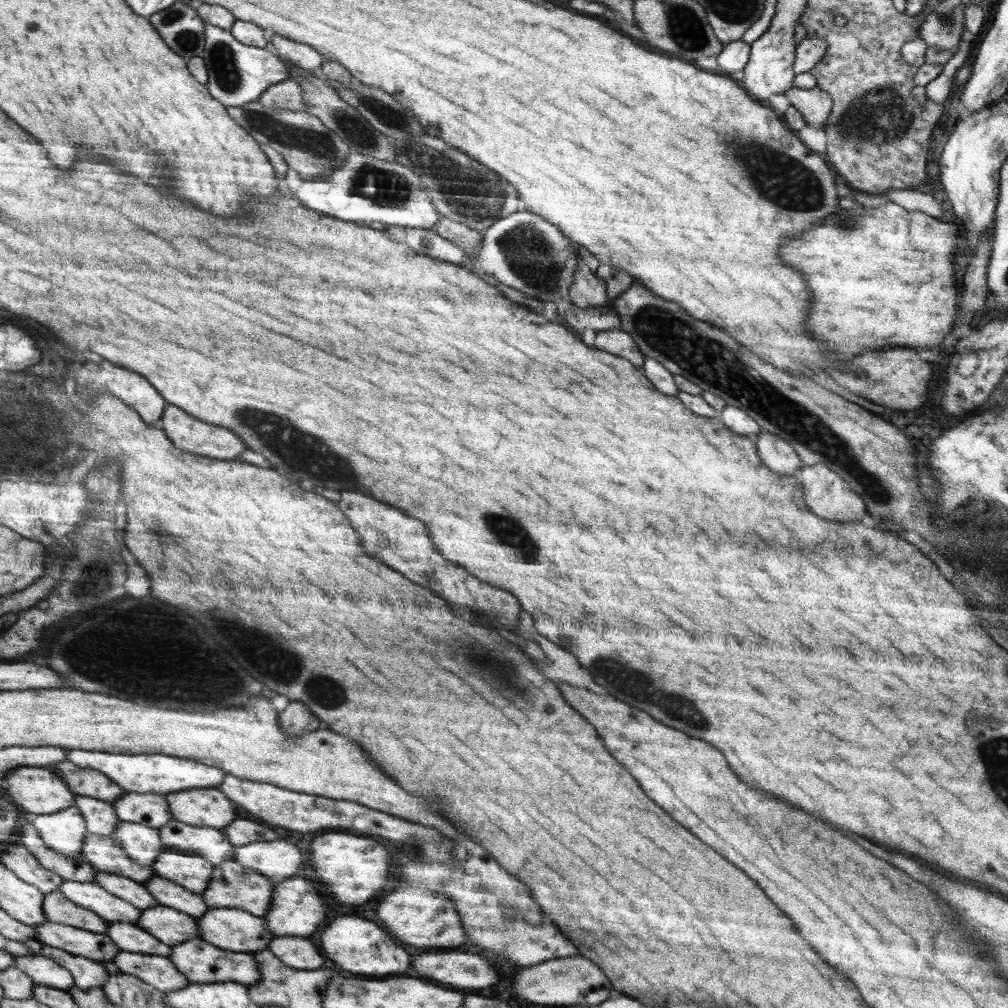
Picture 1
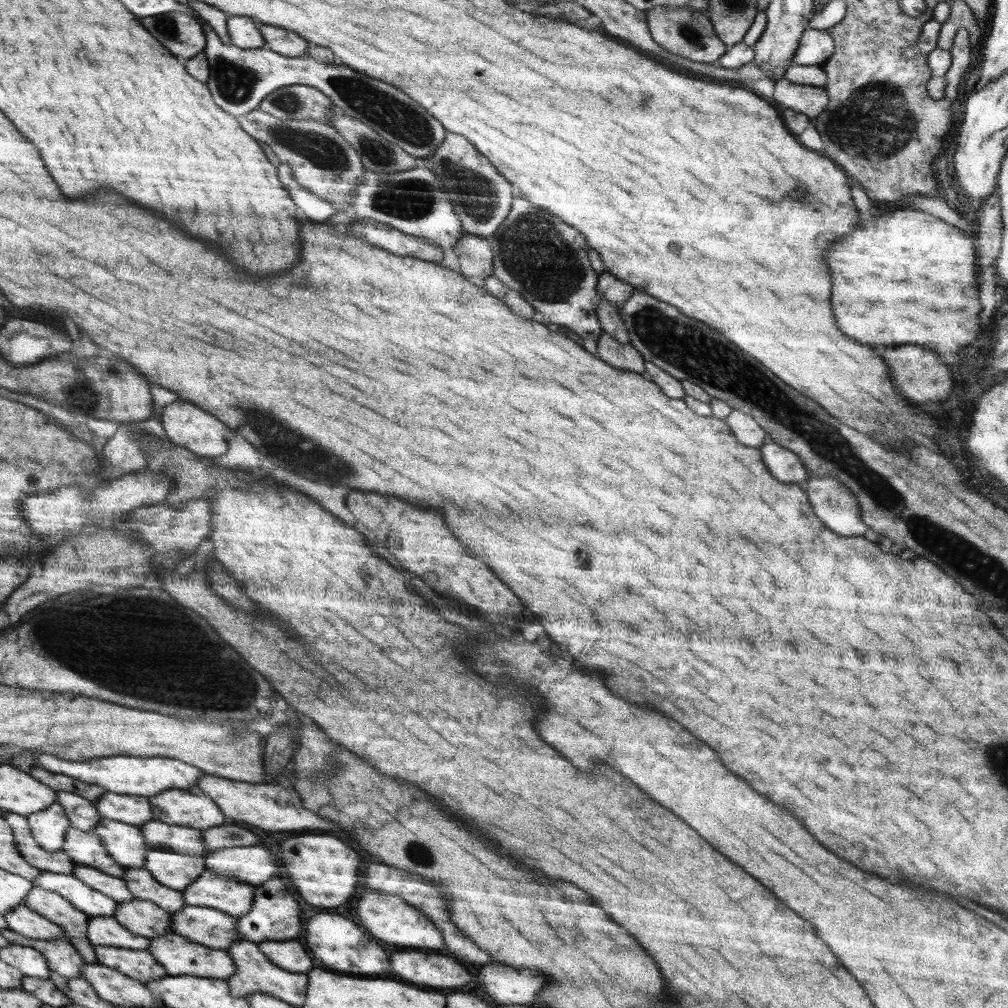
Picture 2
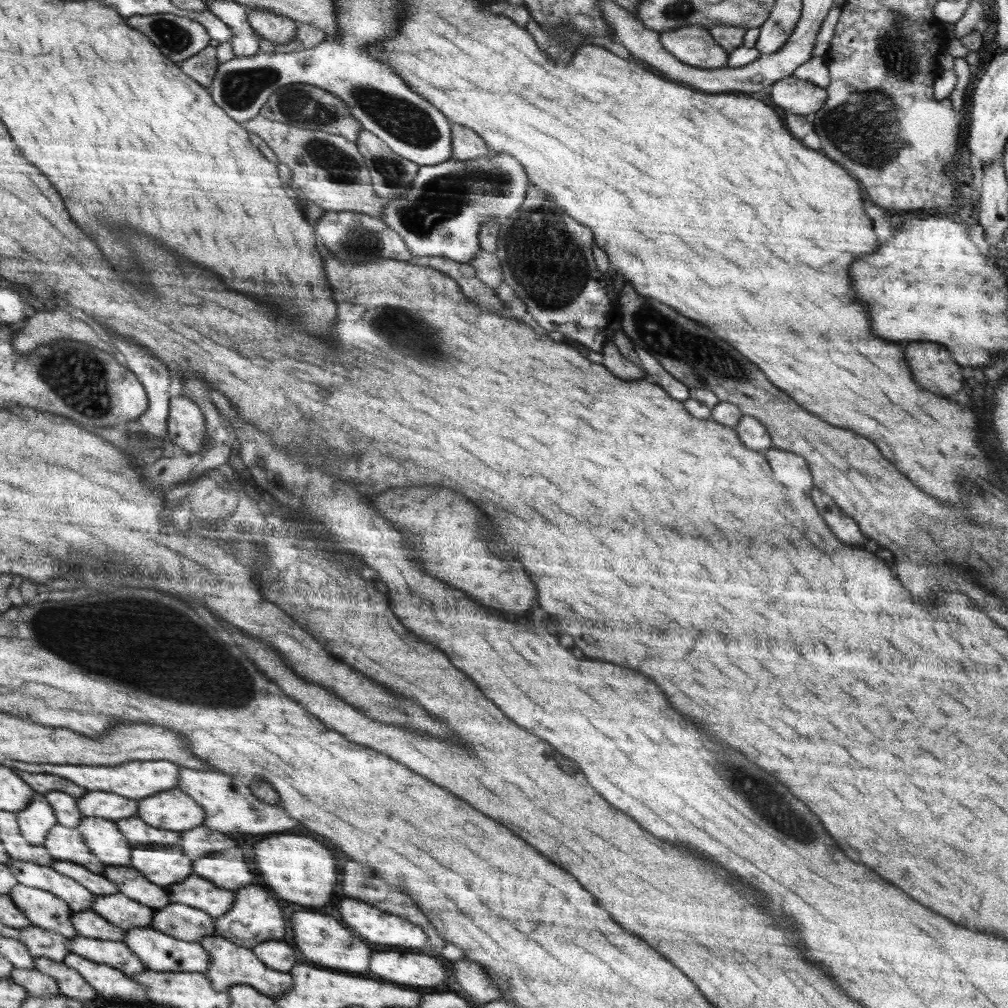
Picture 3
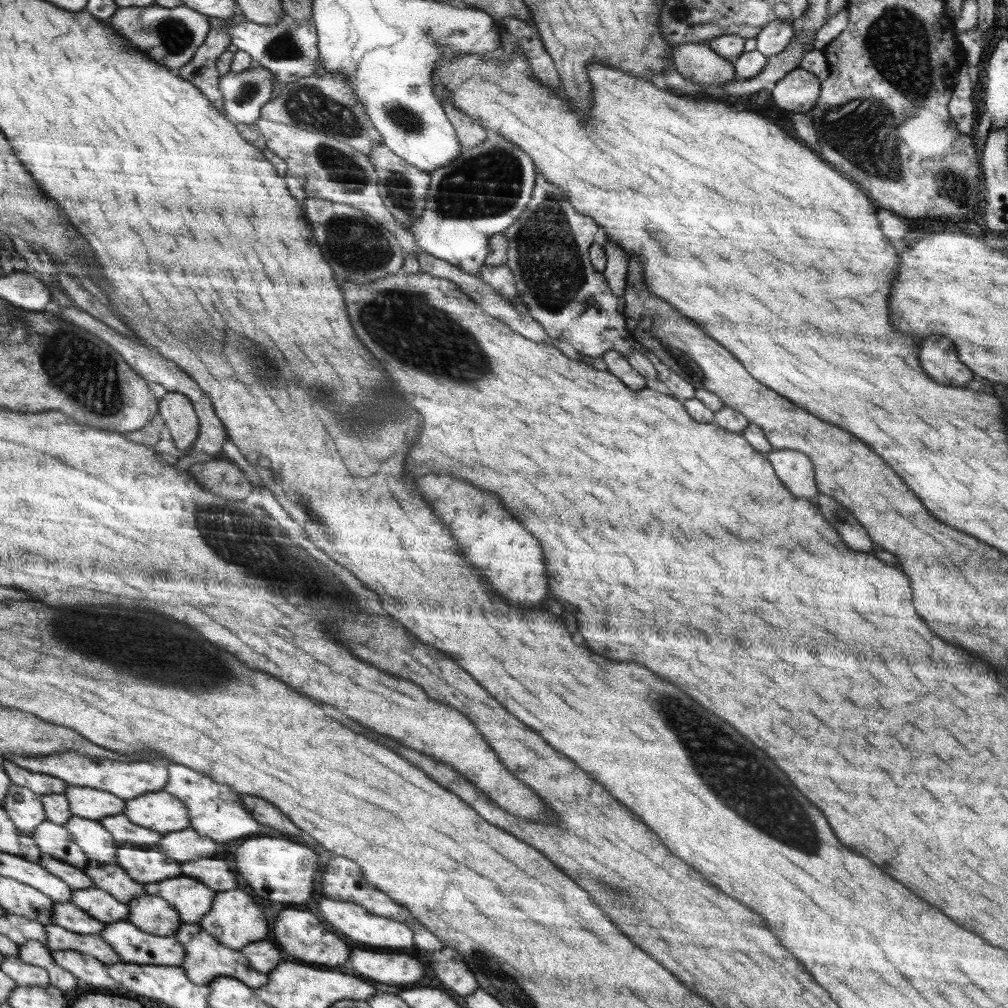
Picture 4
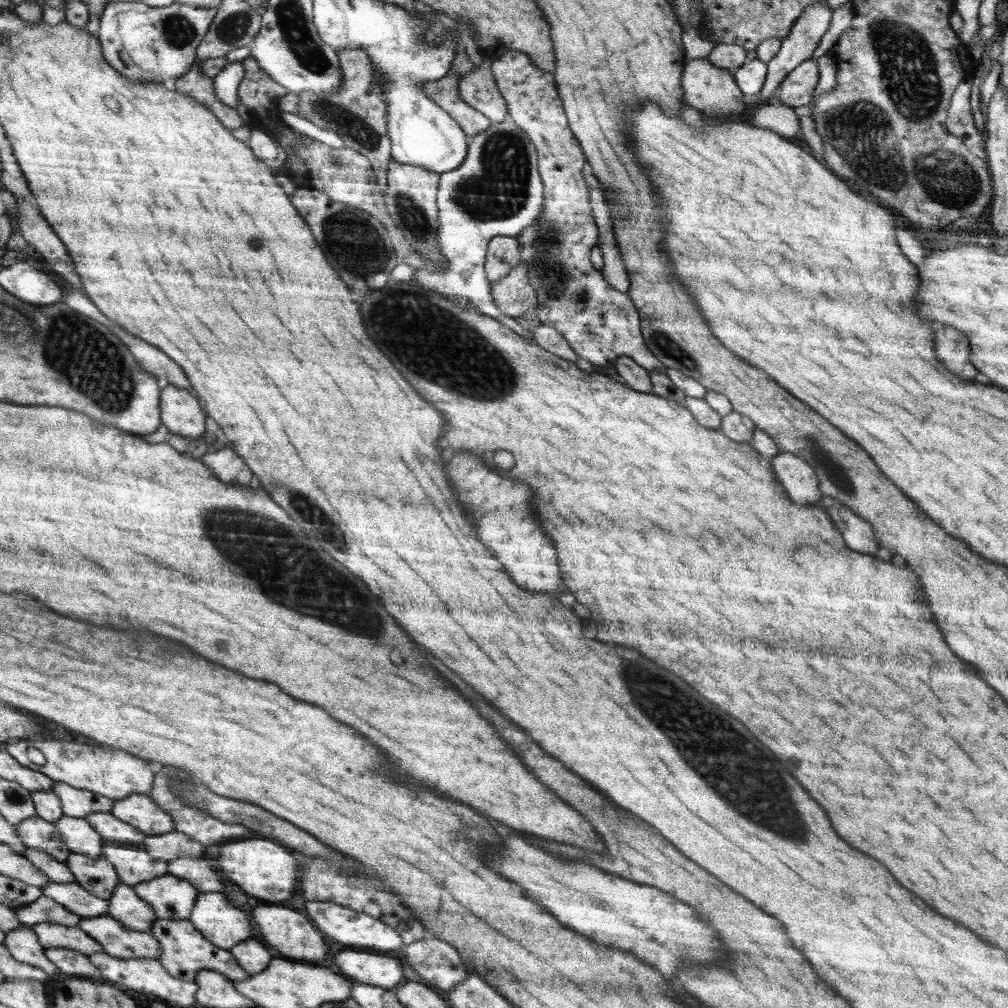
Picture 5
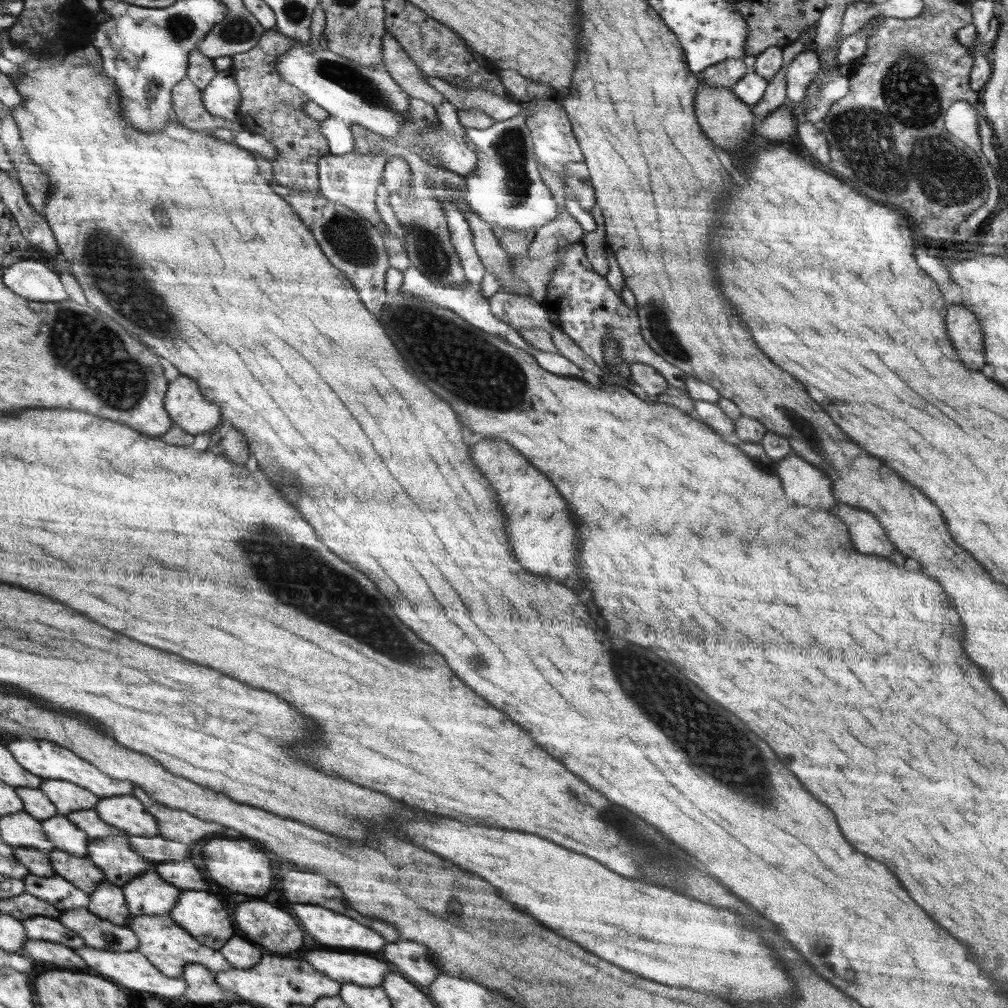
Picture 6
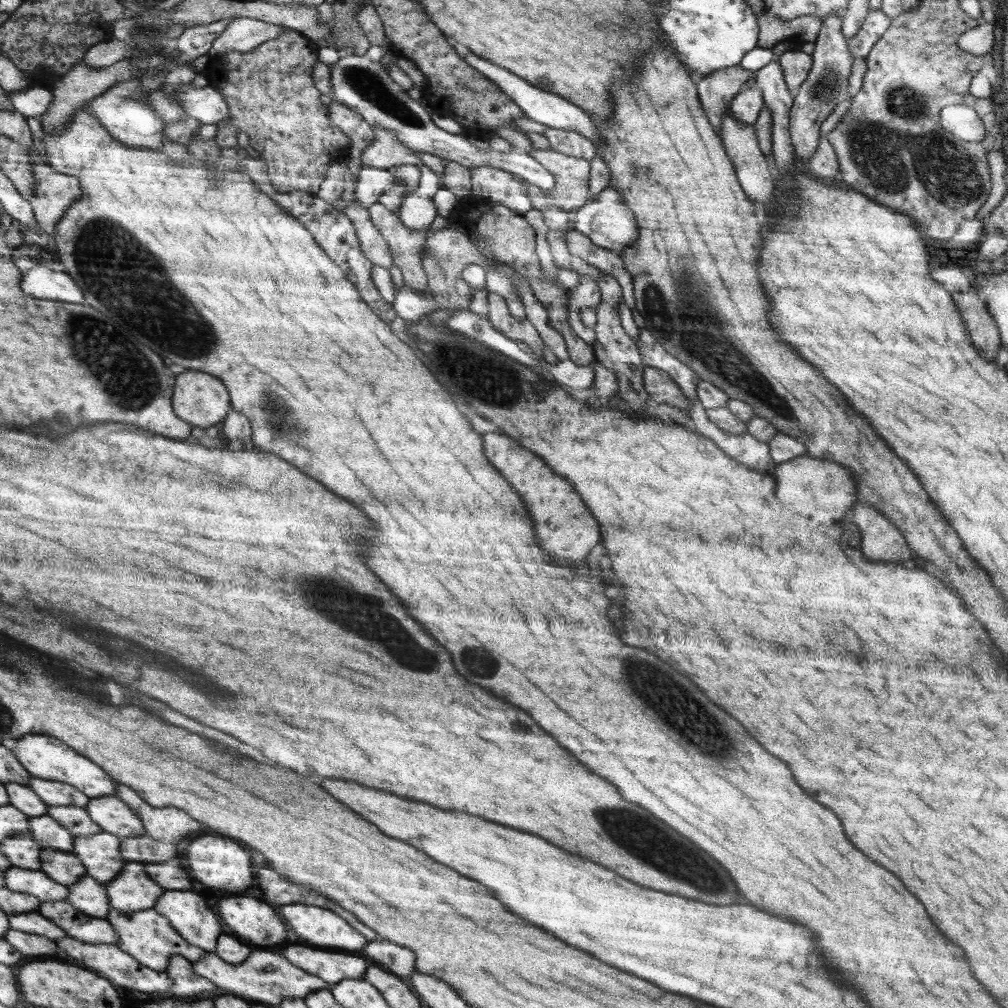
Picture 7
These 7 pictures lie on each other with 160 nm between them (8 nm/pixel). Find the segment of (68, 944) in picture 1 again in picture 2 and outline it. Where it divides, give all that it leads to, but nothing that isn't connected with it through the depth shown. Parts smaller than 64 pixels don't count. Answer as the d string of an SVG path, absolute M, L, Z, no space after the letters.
M20 904L20 906L12 908L12 910L3 913L3 915L7 919L7 928L18 934L35 939L67 940L62 928L51 920L40 916L37 912L28 909L26 904Z

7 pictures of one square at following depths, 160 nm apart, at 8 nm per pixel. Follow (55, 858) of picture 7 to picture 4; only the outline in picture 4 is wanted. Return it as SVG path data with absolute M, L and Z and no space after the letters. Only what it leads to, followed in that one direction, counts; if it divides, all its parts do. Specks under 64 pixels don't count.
M89 859L85 873L94 883L94 887L110 892L116 900L128 903L140 896L148 896L146 884L132 880L126 869L114 863L103 863Z

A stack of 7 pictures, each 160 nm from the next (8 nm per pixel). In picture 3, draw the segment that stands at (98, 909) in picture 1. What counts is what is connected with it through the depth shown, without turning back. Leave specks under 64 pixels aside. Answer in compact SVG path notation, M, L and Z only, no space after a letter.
M10 859L7 867L14 873L20 884L51 892L64 900L73 912L90 910L95 907L96 894L72 877L56 872L51 866Z

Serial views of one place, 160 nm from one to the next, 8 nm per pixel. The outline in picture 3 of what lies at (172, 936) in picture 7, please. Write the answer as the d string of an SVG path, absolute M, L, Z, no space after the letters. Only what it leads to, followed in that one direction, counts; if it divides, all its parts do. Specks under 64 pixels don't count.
M216 934L205 936L203 939L198 939L197 942L203 945L203 948L211 956L211 963L203 975L211 981L214 989L226 991L228 987L247 984L252 988L259 989L266 996L275 997L289 991L294 984L294 977L290 972L280 972L280 969L268 968L268 965L265 965L250 948L232 944L232 941Z

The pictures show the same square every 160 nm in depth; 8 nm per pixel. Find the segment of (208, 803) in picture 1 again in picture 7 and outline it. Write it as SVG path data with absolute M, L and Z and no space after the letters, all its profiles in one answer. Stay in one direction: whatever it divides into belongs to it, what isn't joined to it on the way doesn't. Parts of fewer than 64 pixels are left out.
M114 795L96 797L85 808L100 828L118 836L120 840L147 834L139 813Z

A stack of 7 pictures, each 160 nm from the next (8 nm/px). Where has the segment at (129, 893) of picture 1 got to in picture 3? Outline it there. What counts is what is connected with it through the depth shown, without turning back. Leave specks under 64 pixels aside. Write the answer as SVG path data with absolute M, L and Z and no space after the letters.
M56 859L55 862L51 864L51 867L56 869L56 872L79 881L80 884L84 885L84 888L91 889L96 896L106 896L118 893L116 884L110 882L107 878L104 878L102 874L94 874L79 864L67 860Z

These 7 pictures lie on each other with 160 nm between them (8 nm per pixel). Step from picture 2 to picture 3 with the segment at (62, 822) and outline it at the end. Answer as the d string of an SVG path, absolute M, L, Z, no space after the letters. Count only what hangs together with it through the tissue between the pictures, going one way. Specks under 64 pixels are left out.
M36 793L32 804L15 813L18 816L21 833L32 844L44 844L52 828L59 823L54 808L47 798L39 793Z

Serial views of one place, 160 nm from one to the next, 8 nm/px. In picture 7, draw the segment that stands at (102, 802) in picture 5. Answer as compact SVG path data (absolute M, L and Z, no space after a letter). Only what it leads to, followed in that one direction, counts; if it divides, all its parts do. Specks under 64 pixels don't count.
M32 777L29 788L35 790L40 800L47 802L48 806L75 806L85 807L91 803L91 798L74 785L56 780L45 780Z

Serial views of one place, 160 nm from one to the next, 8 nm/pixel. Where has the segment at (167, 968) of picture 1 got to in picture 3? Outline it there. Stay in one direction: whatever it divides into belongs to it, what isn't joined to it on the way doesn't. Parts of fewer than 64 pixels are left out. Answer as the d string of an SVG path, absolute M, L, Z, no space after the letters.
M76 935L68 939L67 946L70 947L70 953L79 954L92 962L109 964L132 978L148 969L122 941L96 940Z

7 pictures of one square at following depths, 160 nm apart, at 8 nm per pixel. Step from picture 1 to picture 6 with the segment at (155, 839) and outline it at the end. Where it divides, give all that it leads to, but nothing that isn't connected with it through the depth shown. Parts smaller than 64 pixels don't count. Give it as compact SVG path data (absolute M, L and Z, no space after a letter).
M58 814L42 822L44 833L55 845L55 849L76 856L86 856L92 840L84 830L76 827L66 815Z

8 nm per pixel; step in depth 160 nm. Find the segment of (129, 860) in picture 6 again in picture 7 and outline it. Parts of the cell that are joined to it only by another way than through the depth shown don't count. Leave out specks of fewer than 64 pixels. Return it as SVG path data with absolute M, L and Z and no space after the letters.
M110 832L92 836L76 835L72 852L87 867L87 875L106 884L126 866L122 857L122 842Z

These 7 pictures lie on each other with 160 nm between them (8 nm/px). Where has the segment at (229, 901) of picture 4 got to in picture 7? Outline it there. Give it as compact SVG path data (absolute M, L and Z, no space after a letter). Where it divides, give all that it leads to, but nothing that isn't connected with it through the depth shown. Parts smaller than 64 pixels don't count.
M164 890L163 893L154 909L167 917L184 940L214 953L216 938L222 934L216 912L193 891Z

